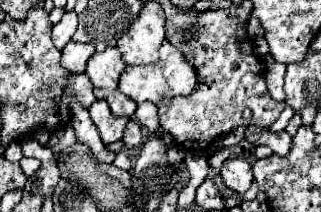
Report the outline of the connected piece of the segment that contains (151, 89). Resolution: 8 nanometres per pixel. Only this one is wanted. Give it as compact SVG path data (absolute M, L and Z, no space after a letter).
M164 40L160 58L154 64L148 66L126 66L126 70L120 76L120 92L124 92L128 98L134 102L160 102L162 98L172 98L172 96L188 96L194 92L198 80L196 80L196 70L184 60L182 52L174 48L170 42Z

